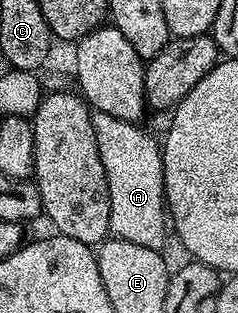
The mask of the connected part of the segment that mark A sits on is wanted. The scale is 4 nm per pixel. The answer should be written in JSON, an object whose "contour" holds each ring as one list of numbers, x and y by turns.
{"contour":[[93,112,92,122,94,123,94,135,98,139,98,151,102,159,102,167,106,171,106,183,110,191,110,233,112,237,120,237,123,241,130,243,138,243,138,247,150,247,151,249,163,250,164,246,164,225,166,229,166,202,164,200,164,154,161,146,148,133,143,133,139,128,139,124,131,121,123,121,114,115,106,115,105,113]]}

